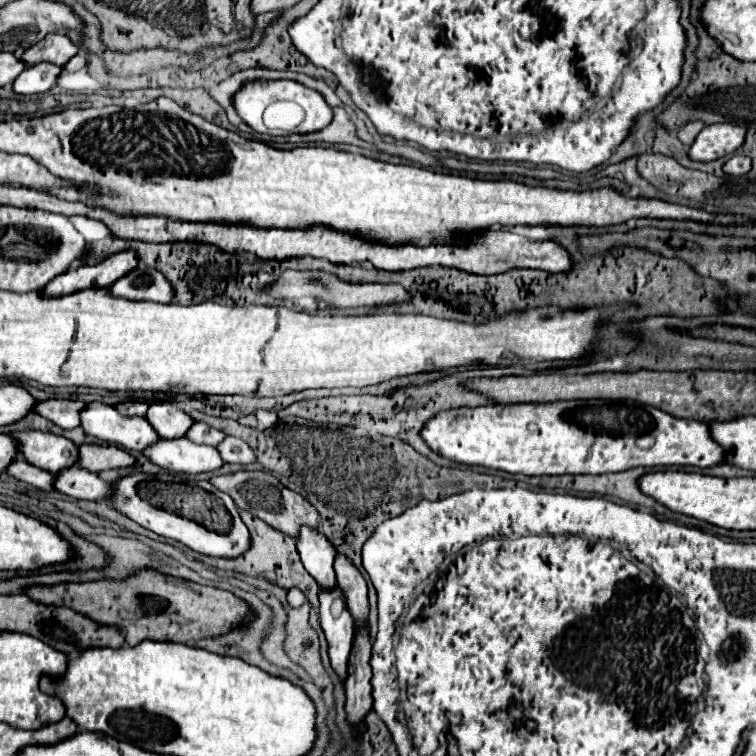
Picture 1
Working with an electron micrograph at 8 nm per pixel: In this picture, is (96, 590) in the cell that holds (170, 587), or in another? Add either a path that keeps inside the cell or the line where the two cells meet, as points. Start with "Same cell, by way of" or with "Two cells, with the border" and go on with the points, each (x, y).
Same cell, by way of (160, 591)

